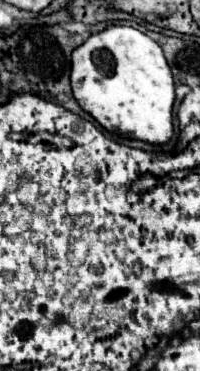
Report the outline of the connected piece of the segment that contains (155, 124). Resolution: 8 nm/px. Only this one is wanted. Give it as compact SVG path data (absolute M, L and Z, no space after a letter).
M109 26L71 54L71 88L79 106L105 130L167 144L173 136L175 82L161 46L131 26Z

